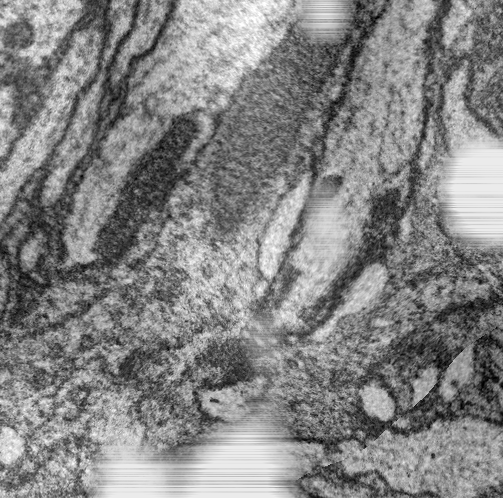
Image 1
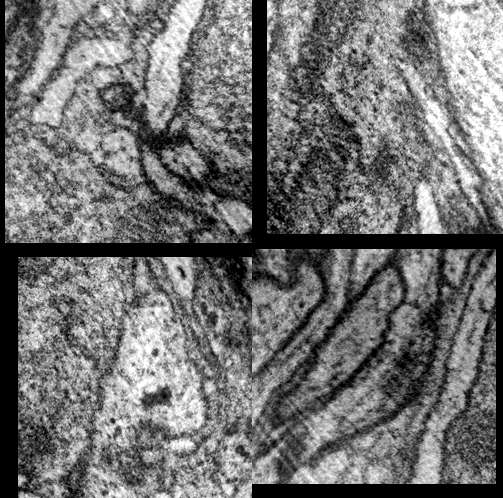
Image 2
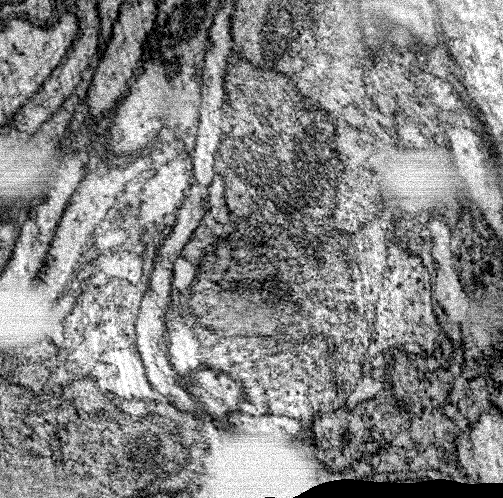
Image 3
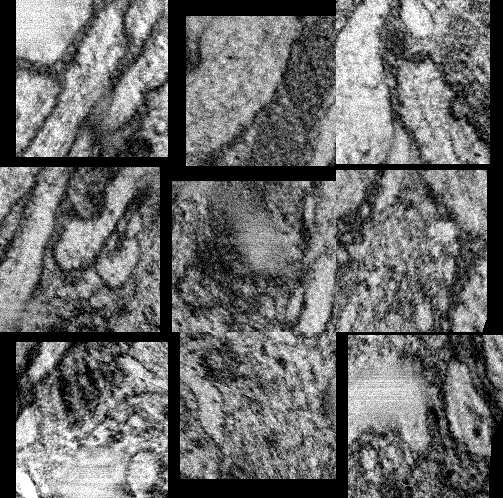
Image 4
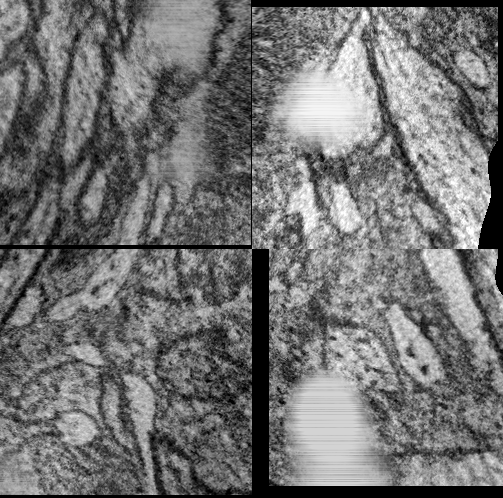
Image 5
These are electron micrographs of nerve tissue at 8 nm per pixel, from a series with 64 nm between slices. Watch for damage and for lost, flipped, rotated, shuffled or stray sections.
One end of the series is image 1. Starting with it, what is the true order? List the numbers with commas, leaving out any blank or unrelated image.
1, 4, 5, 3, 2

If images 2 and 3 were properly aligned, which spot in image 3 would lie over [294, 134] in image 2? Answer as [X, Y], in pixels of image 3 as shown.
[274, 97]

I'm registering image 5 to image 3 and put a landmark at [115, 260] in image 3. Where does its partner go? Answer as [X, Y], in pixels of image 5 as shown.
[61, 345]

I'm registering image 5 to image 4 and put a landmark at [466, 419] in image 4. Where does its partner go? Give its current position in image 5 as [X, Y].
[485, 373]

